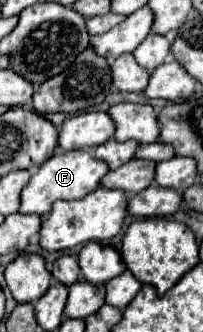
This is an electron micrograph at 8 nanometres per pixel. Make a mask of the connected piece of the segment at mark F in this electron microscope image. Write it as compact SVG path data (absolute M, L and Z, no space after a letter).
M70 150L70 152L60 152L54 158L46 160L36 174L32 174L30 182L22 190L22 214L38 214L46 216L50 214L50 206L56 200L78 200L82 196L88 196L90 192L100 188L102 178L110 172L106 162L100 158L94 158L92 150Z

